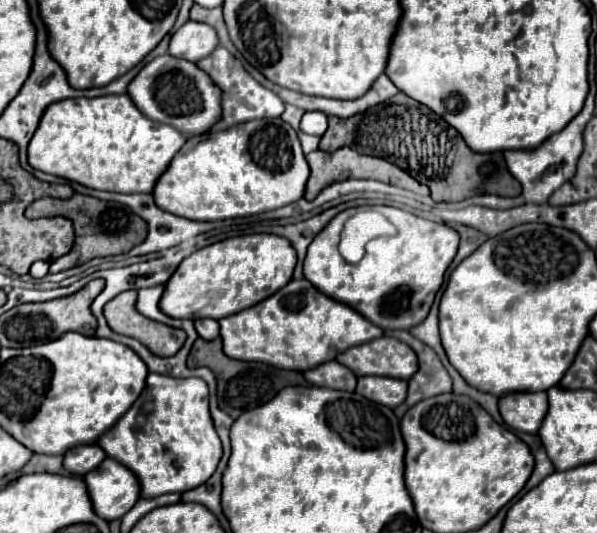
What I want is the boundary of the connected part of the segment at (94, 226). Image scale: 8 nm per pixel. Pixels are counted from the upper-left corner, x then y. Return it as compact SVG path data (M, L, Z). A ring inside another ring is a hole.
M74 193L74 197L70 197L66 201L52 199L52 197L38 199L26 209L28 219L54 217L54 215L64 215L64 217L72 219L74 229L76 229L76 243L74 243L74 249L70 253L66 253L66 255L62 255L50 263L50 273L66 271L74 265L88 263L94 257L128 253L132 247L140 245L148 233L146 221L140 219L136 213L132 213L132 209L128 209L126 205L120 205L114 201L100 201L96 197L88 197L88 195L80 195L80 193Z

